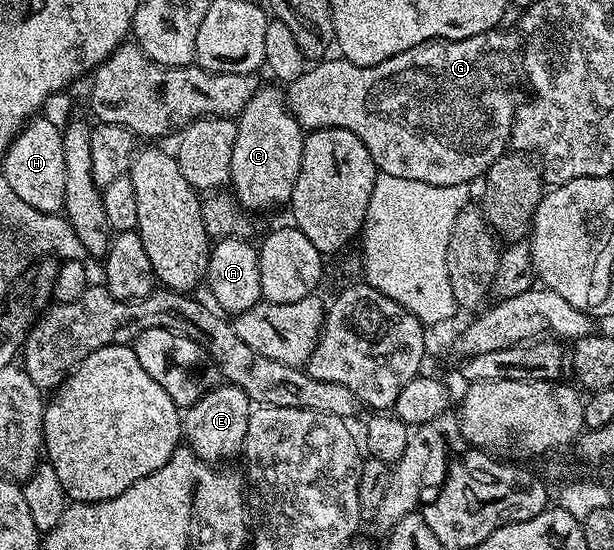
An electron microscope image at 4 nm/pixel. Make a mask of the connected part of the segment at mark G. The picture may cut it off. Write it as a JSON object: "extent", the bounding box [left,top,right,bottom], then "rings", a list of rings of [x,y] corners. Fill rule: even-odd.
{"extent":[285,31,523,186],"rings":[[[503,31],[482,32],[473,38],[461,38],[460,40],[426,40],[424,44],[413,46],[401,54],[393,54],[393,58],[385,58],[385,62],[377,62],[373,66],[357,66],[342,58],[336,58],[336,60],[324,58],[312,63],[307,72],[301,74],[301,78],[294,80],[286,89],[285,95],[289,101],[289,111],[303,125],[304,129],[340,128],[357,134],[357,138],[361,138],[361,142],[365,142],[376,169],[385,174],[393,174],[393,178],[413,178],[417,182],[429,182],[429,186],[470,185],[471,180],[478,181],[483,178],[489,168],[505,155],[509,148],[511,128],[515,125],[517,111],[515,91],[519,88],[519,80],[521,84],[523,49],[518,31]]]}

